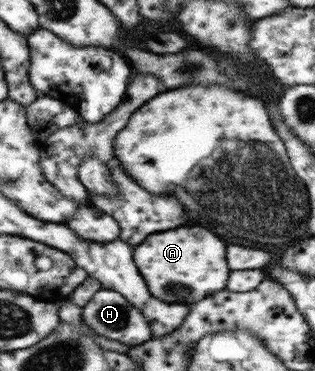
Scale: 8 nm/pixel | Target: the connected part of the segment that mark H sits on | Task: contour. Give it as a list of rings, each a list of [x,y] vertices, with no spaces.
[[[99,289],[91,298],[91,302],[82,308],[82,313],[83,323],[97,335],[105,336],[105,338],[118,340],[131,347],[152,339],[150,322],[139,309],[135,308],[135,305],[129,304],[120,292]]]

